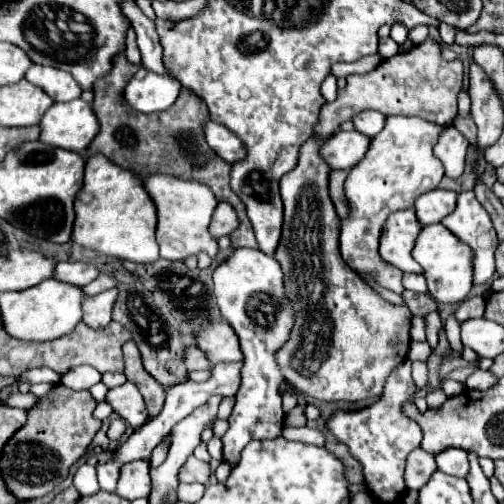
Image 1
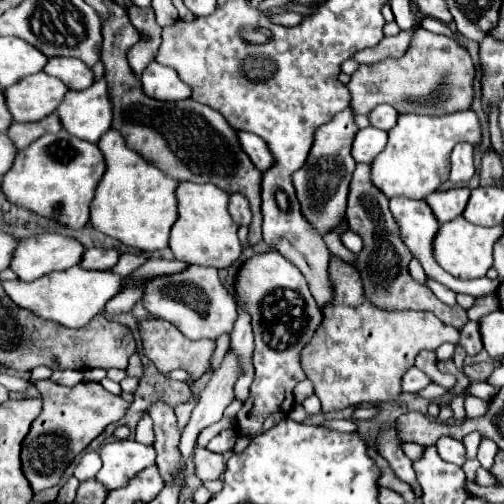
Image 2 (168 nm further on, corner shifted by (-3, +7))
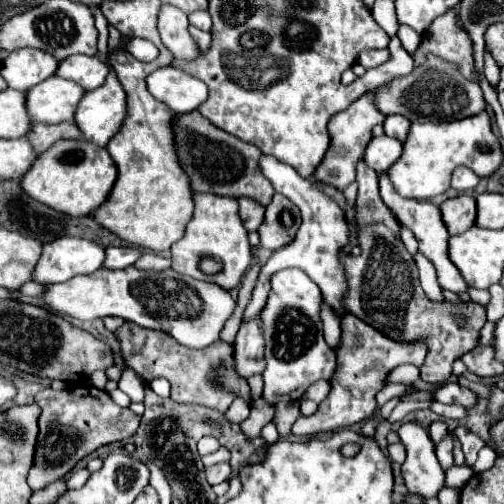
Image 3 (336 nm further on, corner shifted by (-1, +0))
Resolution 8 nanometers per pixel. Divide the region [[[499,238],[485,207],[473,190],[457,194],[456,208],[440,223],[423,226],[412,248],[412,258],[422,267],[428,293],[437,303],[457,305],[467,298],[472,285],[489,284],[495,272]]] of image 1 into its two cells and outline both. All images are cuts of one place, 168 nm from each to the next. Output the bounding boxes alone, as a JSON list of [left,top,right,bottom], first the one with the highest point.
[[440,191,499,284],[412,225,472,305]]

